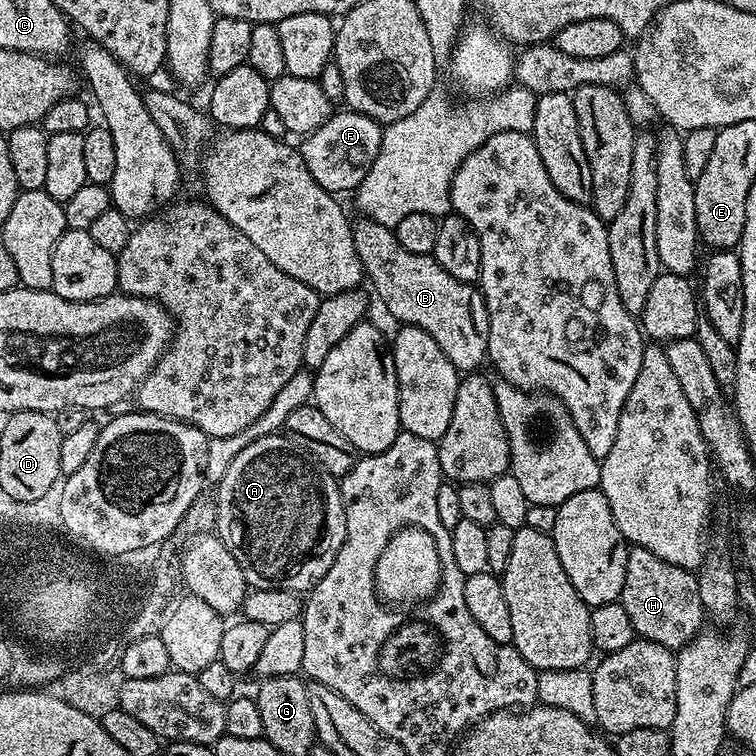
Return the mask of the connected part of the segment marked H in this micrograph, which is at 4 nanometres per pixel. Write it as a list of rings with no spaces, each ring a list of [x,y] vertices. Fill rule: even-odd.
[[[629,547],[626,558],[626,582],[618,601],[630,614],[637,637],[656,642],[671,650],[679,650],[705,627],[705,610],[699,597],[699,582],[695,571],[662,562],[650,550]]]

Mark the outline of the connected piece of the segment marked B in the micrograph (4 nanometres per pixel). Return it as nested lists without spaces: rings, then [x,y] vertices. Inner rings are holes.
[[[360,218],[357,221],[352,224],[354,250],[358,250],[358,258],[364,267],[367,283],[369,285],[372,283],[376,287],[376,292],[380,295],[385,310],[394,319],[401,320],[399,322],[401,325],[426,330],[426,334],[430,334],[430,338],[438,342],[442,354],[450,358],[457,372],[475,373],[479,369],[476,367],[482,362],[485,363],[488,355],[488,331],[490,330],[488,307],[479,287],[476,284],[467,284],[454,278],[454,274],[446,274],[446,270],[442,270],[442,266],[438,266],[438,262],[431,255],[410,254],[410,250],[402,250],[393,229],[367,218]]]

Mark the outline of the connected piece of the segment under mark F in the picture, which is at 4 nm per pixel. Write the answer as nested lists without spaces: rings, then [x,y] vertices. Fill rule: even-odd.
[[[351,110],[333,111],[329,120],[322,122],[318,130],[303,137],[298,151],[306,162],[306,170],[318,182],[318,186],[333,194],[351,193],[359,188],[362,178],[374,166],[374,158],[378,158],[378,150],[382,146],[384,128],[377,120],[371,120],[366,114]]]

